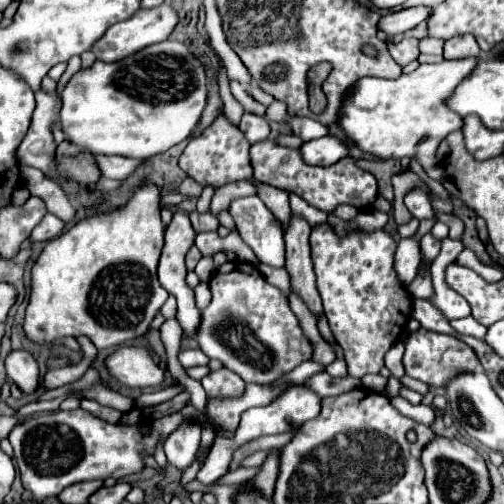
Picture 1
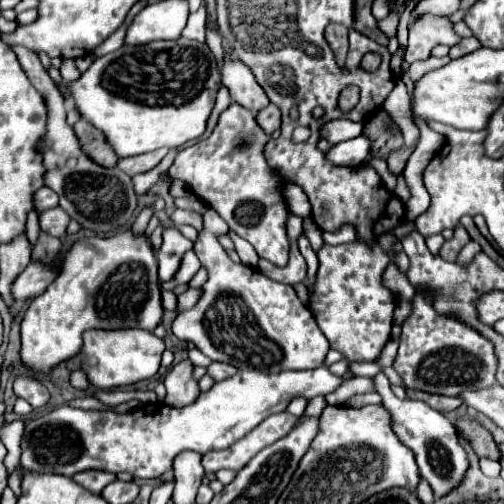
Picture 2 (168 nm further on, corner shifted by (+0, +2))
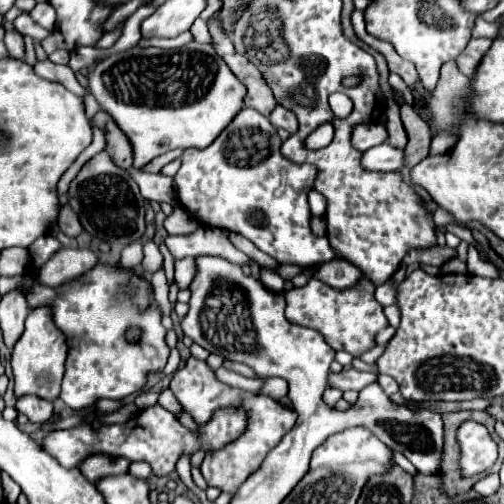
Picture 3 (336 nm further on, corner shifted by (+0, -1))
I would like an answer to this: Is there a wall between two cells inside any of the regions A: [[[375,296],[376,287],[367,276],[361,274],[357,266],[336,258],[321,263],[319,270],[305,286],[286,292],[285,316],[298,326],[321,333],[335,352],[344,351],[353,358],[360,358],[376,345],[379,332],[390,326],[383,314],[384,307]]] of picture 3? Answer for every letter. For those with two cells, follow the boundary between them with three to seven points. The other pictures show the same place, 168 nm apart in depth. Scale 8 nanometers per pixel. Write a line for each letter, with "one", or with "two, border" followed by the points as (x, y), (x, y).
A: two, border (361, 274), (351, 285), (343, 288), (338, 288), (333, 284), (313, 277)

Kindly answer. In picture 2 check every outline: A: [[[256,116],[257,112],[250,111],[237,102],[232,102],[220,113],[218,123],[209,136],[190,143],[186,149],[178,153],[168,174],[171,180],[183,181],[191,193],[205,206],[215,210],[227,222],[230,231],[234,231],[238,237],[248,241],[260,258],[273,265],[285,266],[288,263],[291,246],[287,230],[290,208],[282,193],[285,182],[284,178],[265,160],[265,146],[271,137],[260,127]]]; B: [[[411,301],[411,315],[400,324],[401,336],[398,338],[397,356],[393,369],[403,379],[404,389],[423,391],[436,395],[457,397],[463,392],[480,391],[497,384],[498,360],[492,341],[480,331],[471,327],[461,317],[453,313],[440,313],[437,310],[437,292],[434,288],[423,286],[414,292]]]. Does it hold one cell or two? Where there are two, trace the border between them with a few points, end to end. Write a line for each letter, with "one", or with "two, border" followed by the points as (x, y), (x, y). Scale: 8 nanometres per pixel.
A: one
B: one

